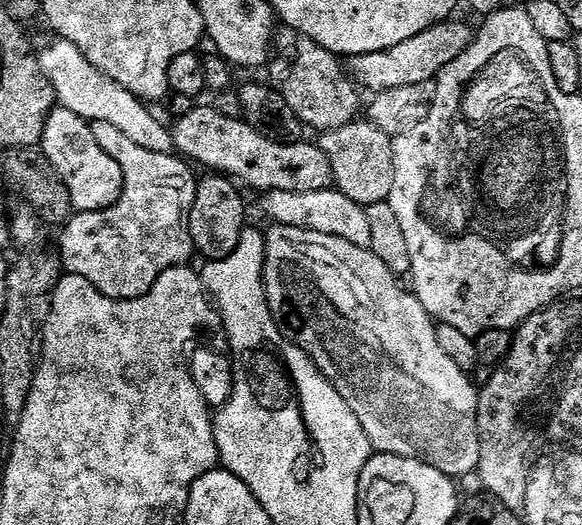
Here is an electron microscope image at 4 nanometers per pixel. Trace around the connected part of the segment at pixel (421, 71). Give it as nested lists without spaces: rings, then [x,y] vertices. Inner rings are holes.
[[[457,20],[440,21],[437,25],[427,27],[427,31],[419,31],[419,35],[411,39],[403,39],[403,43],[395,43],[395,47],[387,47],[387,51],[371,51],[367,55],[348,58],[348,72],[358,86],[370,94],[382,93],[391,87],[409,87],[411,83],[433,81],[473,41],[474,26],[464,25]]]

